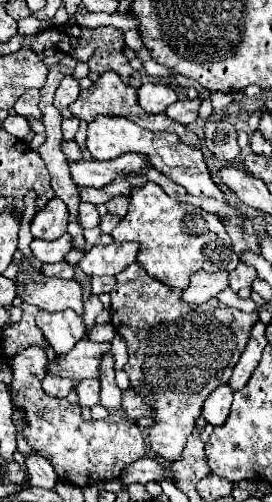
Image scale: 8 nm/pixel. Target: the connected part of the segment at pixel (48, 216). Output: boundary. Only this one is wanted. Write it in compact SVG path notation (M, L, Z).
M53 198L35 214L31 222L31 234L43 240L57 240L67 232L67 222L69 222L67 218L69 212L63 200Z

